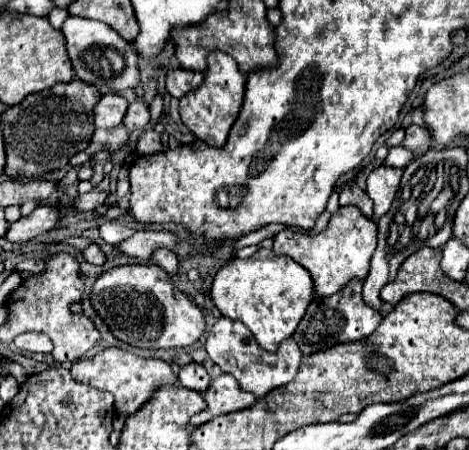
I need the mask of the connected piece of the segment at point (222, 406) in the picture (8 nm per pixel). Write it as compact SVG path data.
M223 373L221 377L217 377L215 381L211 381L209 389L205 391L205 401L207 401L207 409L201 411L199 415L191 417L191 425L199 427L211 419L215 419L217 415L225 415L225 413L233 413L233 411L241 411L251 407L257 399L251 393L245 393L239 389L239 383Z

